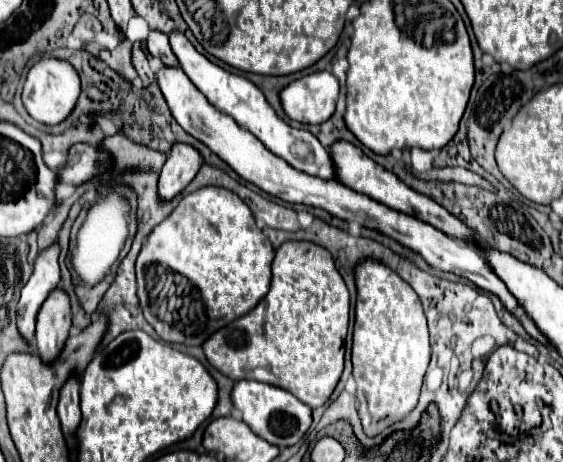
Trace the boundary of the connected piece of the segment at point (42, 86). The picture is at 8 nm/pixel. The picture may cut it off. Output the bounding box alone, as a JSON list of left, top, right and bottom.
[21,56,81,126]

